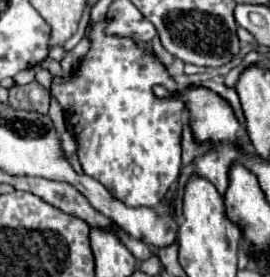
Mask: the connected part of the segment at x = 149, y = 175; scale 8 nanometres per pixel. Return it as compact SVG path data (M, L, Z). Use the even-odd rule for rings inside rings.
M105 19L91 29L91 49L77 67L77 79L71 83L51 87L51 97L65 109L67 123L77 141L77 155L85 175L101 181L119 201L129 207L157 205L167 189L177 181L181 169L181 115L185 105L177 99L157 99L151 89L163 85L177 91L177 83L169 71L153 57L151 51L143 51L131 39L107 37L103 33Z

